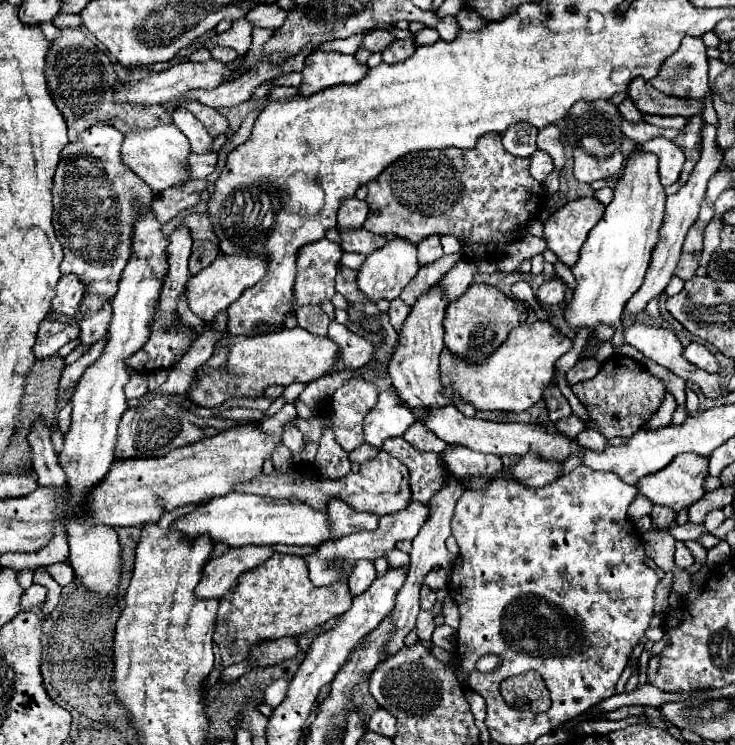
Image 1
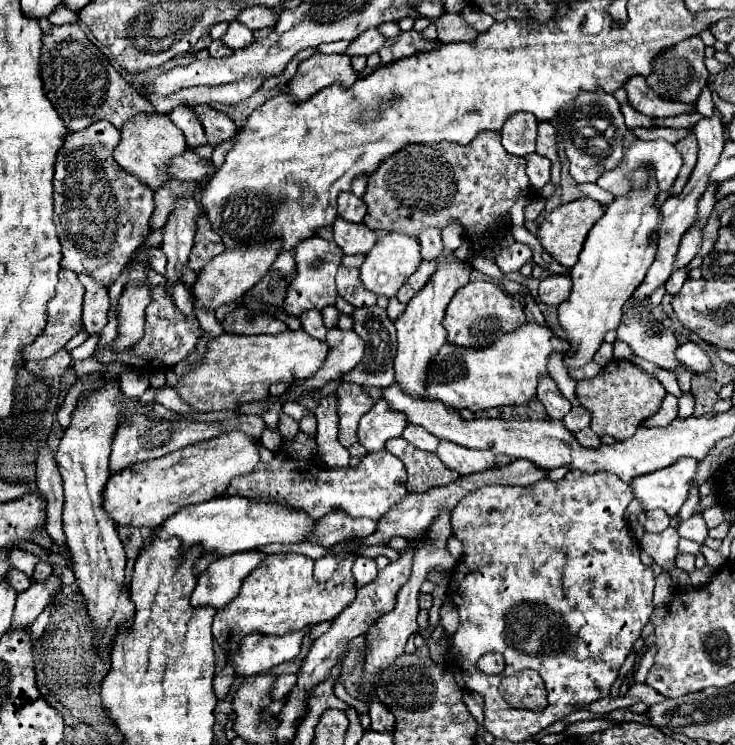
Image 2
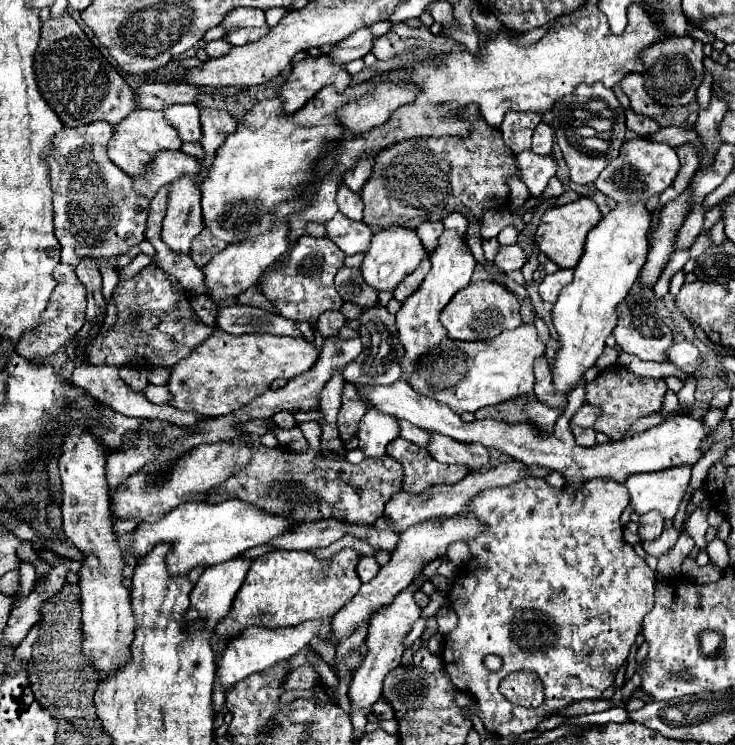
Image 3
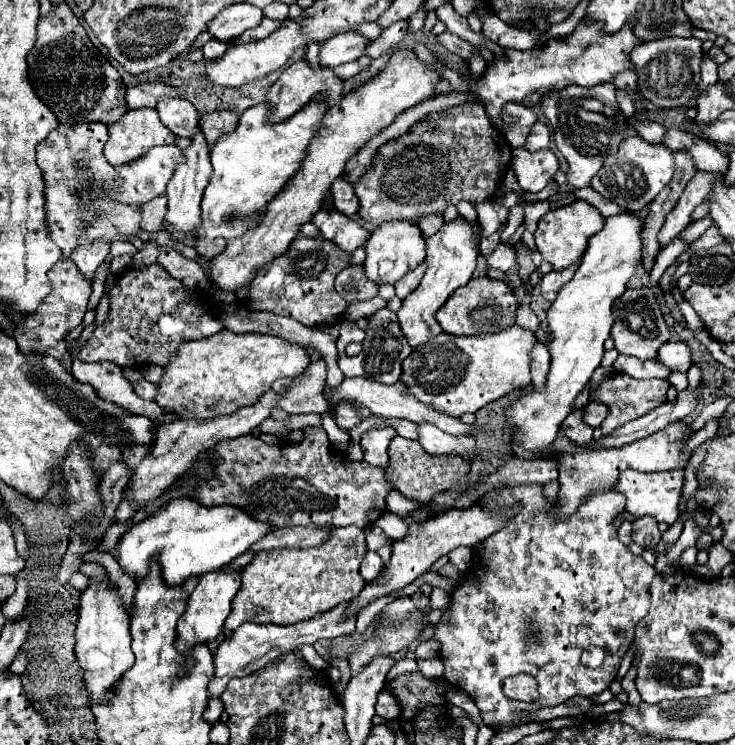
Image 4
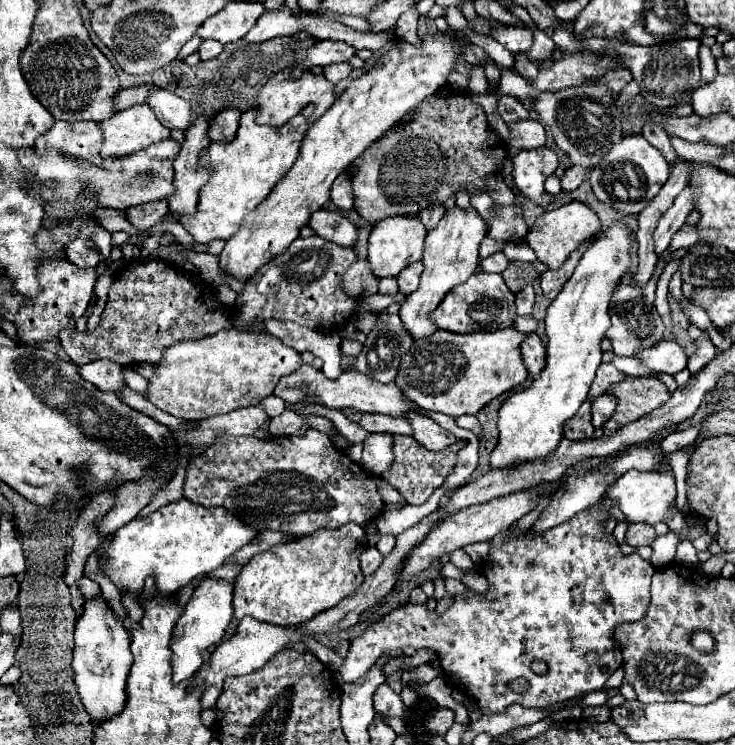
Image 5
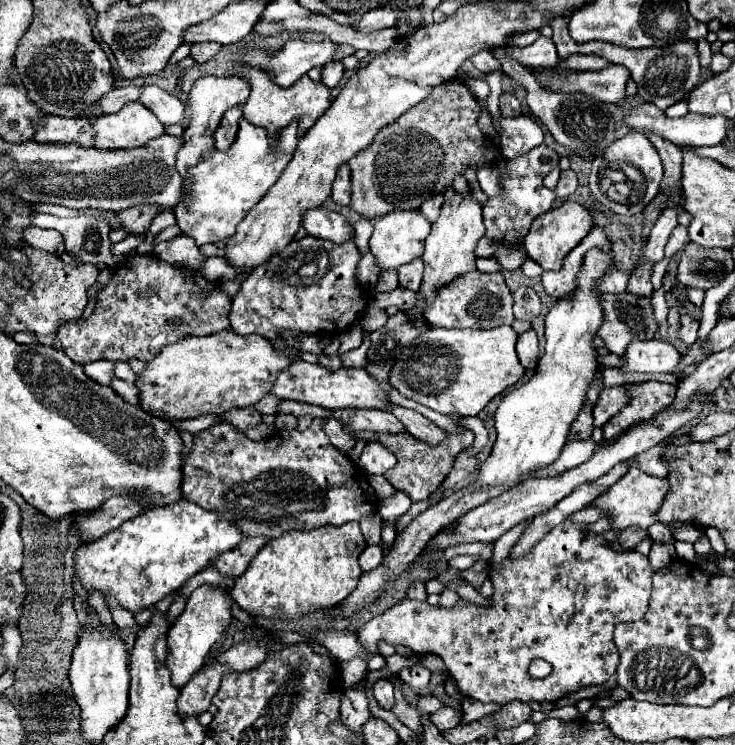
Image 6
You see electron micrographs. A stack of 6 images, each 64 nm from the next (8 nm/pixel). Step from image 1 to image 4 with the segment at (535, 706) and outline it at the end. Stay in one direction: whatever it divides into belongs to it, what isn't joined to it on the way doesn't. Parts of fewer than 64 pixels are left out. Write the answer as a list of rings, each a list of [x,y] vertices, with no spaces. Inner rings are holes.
[[[512,676],[508,680],[504,680],[504,694],[508,698],[514,698],[514,700],[524,700],[524,702],[530,702],[530,700],[536,700],[538,692],[536,692],[536,680],[532,680],[532,676]]]

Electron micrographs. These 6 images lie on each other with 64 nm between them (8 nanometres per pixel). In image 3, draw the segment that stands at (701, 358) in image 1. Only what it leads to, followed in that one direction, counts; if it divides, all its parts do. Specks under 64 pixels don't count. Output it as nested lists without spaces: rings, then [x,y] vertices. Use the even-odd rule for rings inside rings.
[[[682,340],[682,342],[674,342],[668,350],[666,350],[666,358],[668,362],[672,362],[674,366],[678,366],[682,372],[690,374],[696,370],[698,366],[698,360],[700,360],[700,352],[698,348],[688,342],[688,340]]]

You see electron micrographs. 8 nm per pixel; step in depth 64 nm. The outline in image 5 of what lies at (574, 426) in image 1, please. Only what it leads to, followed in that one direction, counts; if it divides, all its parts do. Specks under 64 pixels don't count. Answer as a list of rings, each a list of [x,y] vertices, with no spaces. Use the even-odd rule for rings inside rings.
[[[602,394],[592,404],[592,424],[594,428],[602,428],[602,424],[614,414],[618,400],[614,394]]]

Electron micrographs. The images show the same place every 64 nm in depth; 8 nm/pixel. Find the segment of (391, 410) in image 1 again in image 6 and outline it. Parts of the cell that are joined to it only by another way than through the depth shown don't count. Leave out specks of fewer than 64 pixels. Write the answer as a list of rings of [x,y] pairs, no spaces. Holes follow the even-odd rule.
[[[368,442],[368,446],[360,456],[360,466],[368,474],[384,474],[390,468],[394,468],[394,464],[396,464],[396,456],[388,452],[380,442]]]

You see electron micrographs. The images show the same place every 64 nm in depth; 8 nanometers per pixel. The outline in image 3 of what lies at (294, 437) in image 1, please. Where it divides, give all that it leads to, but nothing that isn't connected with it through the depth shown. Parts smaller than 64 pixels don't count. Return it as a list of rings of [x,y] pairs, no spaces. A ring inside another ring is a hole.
[[[276,412],[276,414],[272,416],[272,420],[274,420],[280,428],[292,428],[292,426],[296,426],[294,414],[290,414],[290,412]]]

